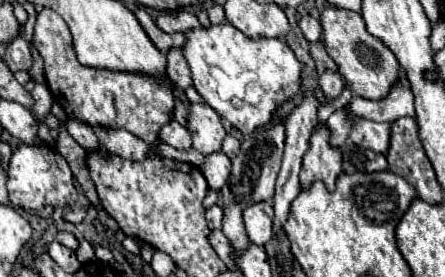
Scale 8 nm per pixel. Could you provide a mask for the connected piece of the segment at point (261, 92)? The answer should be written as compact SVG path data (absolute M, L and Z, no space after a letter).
M212 25L210 29L192 29L192 33L186 33L186 45L182 47L184 57L190 65L192 79L196 91L202 95L202 99L226 121L232 123L242 135L250 135L254 129L266 125L274 111L300 93L302 89L302 71L304 63L300 63L294 55L294 51L286 45L282 39L250 39L242 31L238 31L234 25Z

